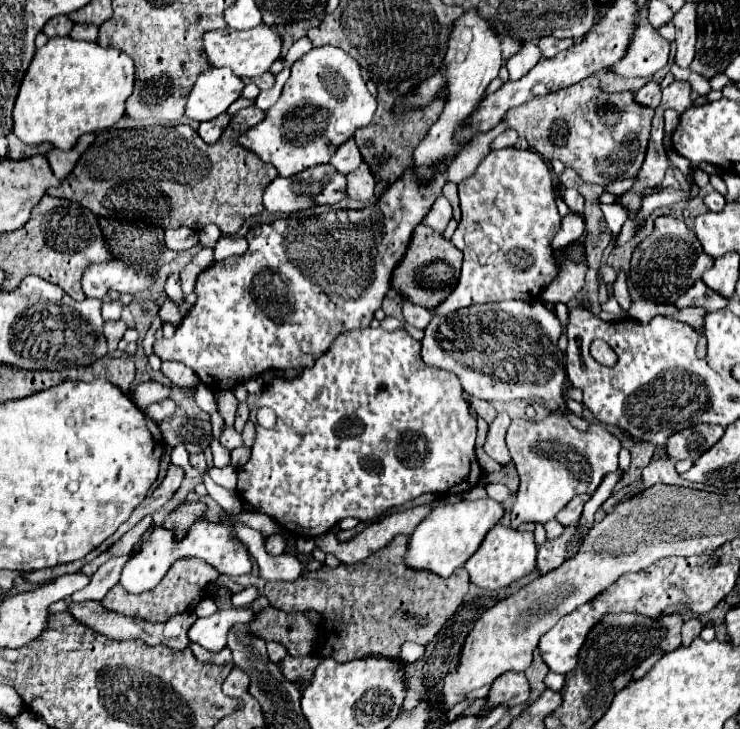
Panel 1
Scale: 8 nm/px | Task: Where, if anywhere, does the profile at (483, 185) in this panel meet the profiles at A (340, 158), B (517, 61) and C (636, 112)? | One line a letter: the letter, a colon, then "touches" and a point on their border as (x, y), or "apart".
A: apart
B: apart
C: touches (539, 153)

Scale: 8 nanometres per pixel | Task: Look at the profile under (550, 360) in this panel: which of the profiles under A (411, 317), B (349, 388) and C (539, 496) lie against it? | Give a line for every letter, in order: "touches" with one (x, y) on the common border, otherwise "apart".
A: touches (428, 322)
B: touches (439, 367)
C: touches (558, 409)

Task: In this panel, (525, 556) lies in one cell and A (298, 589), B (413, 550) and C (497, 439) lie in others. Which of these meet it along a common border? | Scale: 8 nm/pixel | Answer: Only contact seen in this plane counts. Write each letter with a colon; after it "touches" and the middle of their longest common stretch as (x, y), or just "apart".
A: touches (468, 573)
B: touches (480, 544)
C: apart

